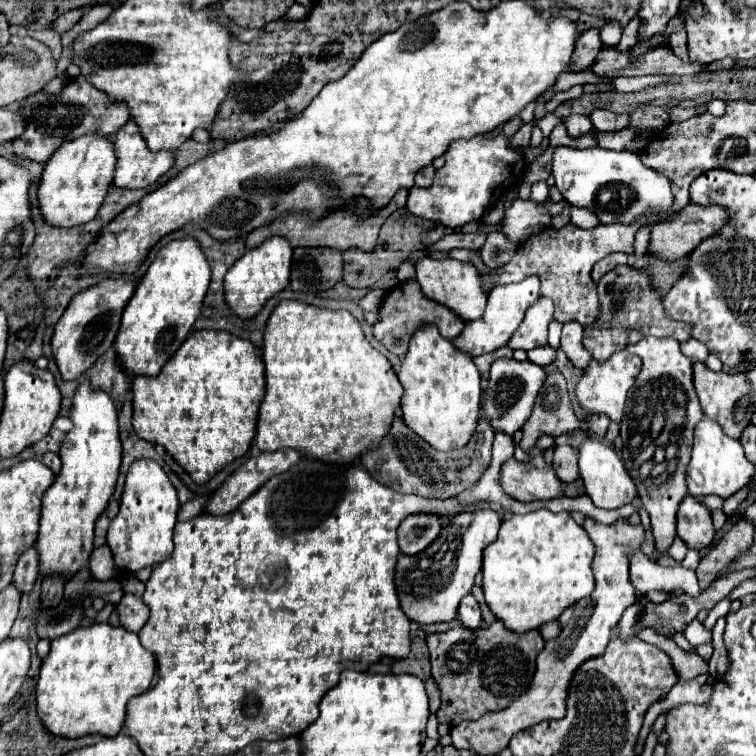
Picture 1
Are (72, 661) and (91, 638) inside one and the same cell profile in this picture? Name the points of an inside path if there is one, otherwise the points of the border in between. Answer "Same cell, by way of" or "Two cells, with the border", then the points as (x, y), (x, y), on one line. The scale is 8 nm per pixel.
Same cell, by way of (85, 643)

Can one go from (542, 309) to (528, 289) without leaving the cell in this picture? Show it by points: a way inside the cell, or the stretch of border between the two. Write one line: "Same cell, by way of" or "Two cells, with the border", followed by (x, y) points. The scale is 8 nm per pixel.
Two cells, with the border (507, 346), (514, 331), (516, 331), (522, 319), (524, 319), (528, 307), (531, 307), (532, 303), (535, 303), (541, 296)

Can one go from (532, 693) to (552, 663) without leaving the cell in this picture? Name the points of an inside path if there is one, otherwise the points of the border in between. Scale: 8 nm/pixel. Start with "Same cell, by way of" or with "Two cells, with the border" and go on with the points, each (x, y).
Same cell, by way of (543, 676)

